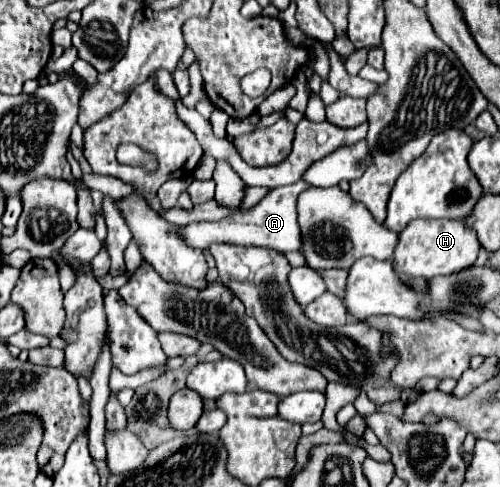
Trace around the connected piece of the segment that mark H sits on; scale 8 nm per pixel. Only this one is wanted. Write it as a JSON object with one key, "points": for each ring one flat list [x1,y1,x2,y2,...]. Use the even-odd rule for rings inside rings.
{"points":[[414,219,408,223,406,231,398,235,398,245,394,249,396,269,416,277,436,277,462,271,476,261,480,251,480,241,476,231,466,225,466,219]]}

